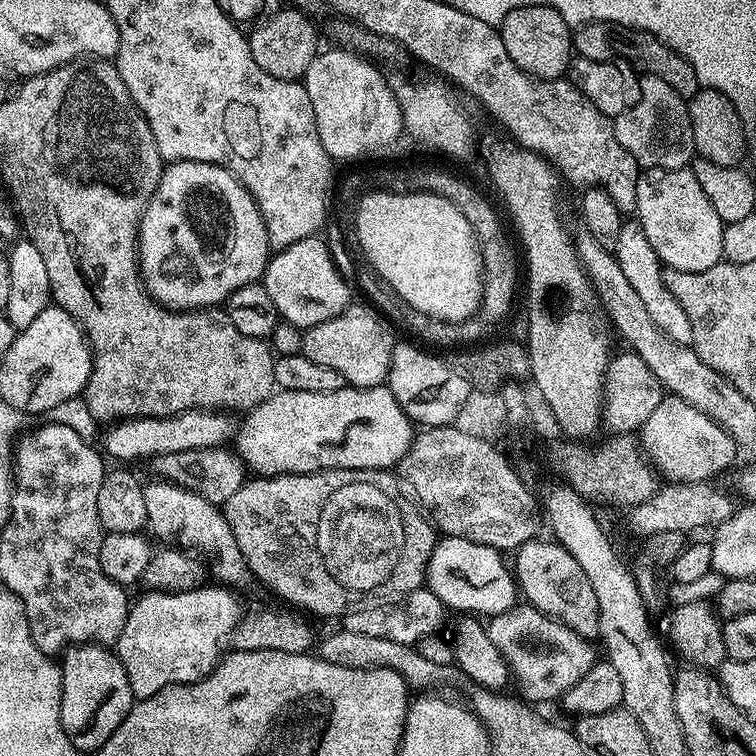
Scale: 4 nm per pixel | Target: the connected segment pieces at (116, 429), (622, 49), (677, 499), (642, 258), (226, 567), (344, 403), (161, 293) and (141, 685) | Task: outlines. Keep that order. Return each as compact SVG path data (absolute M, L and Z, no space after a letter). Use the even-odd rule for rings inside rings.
M192 408L188 412L179 412L173 416L134 416L115 421L112 428L104 436L103 451L116 459L116 462L128 462L124 460L144 460L165 456L166 454L178 454L182 450L202 450L203 448L225 447L237 435L238 424L231 420L229 413L224 410L209 410L206 408Z
M607 22L582 24L575 29L572 46L575 55L582 58L594 58L595 60L619 58L626 60L641 73L657 76L666 82L670 82L670 86L674 86L674 90L679 96L685 98L690 98L694 93L699 92L702 87L694 74L694 66L690 66L690 62L686 62L686 58L682 58L677 52L670 50L662 41L654 38L649 32L631 32L627 28L621 28Z
M712 482L703 484L665 483L652 500L635 505L632 512L632 528L642 538L649 538L659 533L682 531L692 534L695 528L719 526L734 513L732 500L717 485ZM712 524L712 525L711 525Z
M628 218L621 223L618 230L618 238L614 245L614 255L618 266L622 266L622 274L626 274L626 279L634 290L638 290L642 303L646 305L646 311L650 318L654 318L654 323L674 338L674 342L679 344L692 343L692 331L690 330L690 318L686 318L686 310L670 294L670 290L664 281L665 265L661 264L658 254L654 254L654 246L650 246L650 241L646 238L646 230L642 230L639 220Z
M165 478L155 479L144 484L147 531L157 541L160 539L161 545L179 546L203 554L210 561L211 575L217 576L221 585L236 586L232 584L244 584L250 580L248 563L242 550L238 550L238 542L234 542L234 530L230 530L230 522L226 522L223 511L202 494L172 484Z
M345 386L342 390L330 390L330 394L314 394L311 390L277 390L272 393L266 402L247 413L246 424L242 424L239 434L235 437L234 448L241 460L249 469L252 468L257 477L285 476L286 474L302 474L303 472L320 472L323 468L383 468L392 470L400 463L400 459L412 449L414 441L414 425L408 415L398 406L394 394L388 387L378 388L353 388Z
M178 160L169 163L164 172L160 175L158 190L152 196L144 217L141 220L139 245L141 249L141 271L144 277L148 292L160 304L170 310L195 310L198 308L211 308L220 306L227 301L228 295L234 290L238 290L247 284L255 284L263 277L268 269L270 259L270 245L266 226L254 198L242 186L242 182L232 172L227 172L222 166L217 164L207 164L206 162L194 162L193 160Z
M201 586L189 592L148 590L137 604L135 601L129 607L126 626L122 626L122 634L116 640L114 651L126 670L126 678L130 678L130 690L136 700L150 698L171 684L198 682L204 676L209 676L220 663L232 632L240 625L242 611L239 598L232 593L235 591L224 586L208 587Z

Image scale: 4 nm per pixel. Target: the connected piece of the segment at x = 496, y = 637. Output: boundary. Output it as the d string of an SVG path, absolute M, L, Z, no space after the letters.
M527 602L517 603L516 607L491 617L490 631L494 646L498 646L502 658L506 658L511 679L514 684L520 687L525 701L559 701L580 681L582 674L589 672L598 663L598 652L596 656L595 650L592 649L594 647L593 641L587 640L582 634L578 634L574 630L570 630L570 626L566 626L556 617L542 614Z

